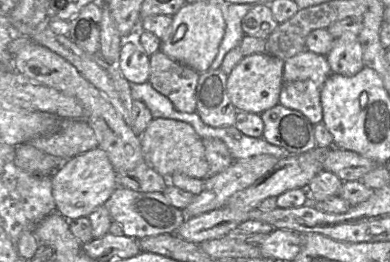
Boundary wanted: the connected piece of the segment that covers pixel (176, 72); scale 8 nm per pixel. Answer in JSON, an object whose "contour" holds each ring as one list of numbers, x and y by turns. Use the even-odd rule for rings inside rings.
{"contour":[[161,50,150,55,149,82,181,112,196,111,199,74,195,69,168,57]]}

